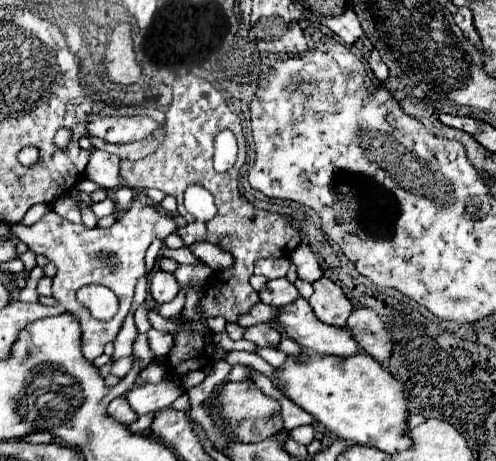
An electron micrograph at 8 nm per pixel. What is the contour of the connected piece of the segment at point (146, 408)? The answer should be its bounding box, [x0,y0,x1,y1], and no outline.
[127,379,183,415]

